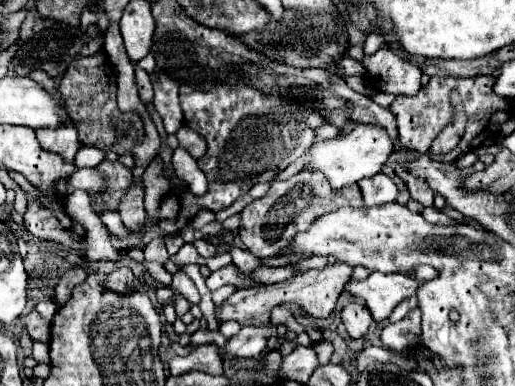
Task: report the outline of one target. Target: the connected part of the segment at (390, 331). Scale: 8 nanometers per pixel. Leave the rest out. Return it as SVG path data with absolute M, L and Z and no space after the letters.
M416 306L414 310L408 312L408 316L396 324L388 324L384 330L382 330L382 344L392 348L392 350L398 350L398 352L404 352L406 348L414 346L416 344L416 338L420 336L420 308Z

